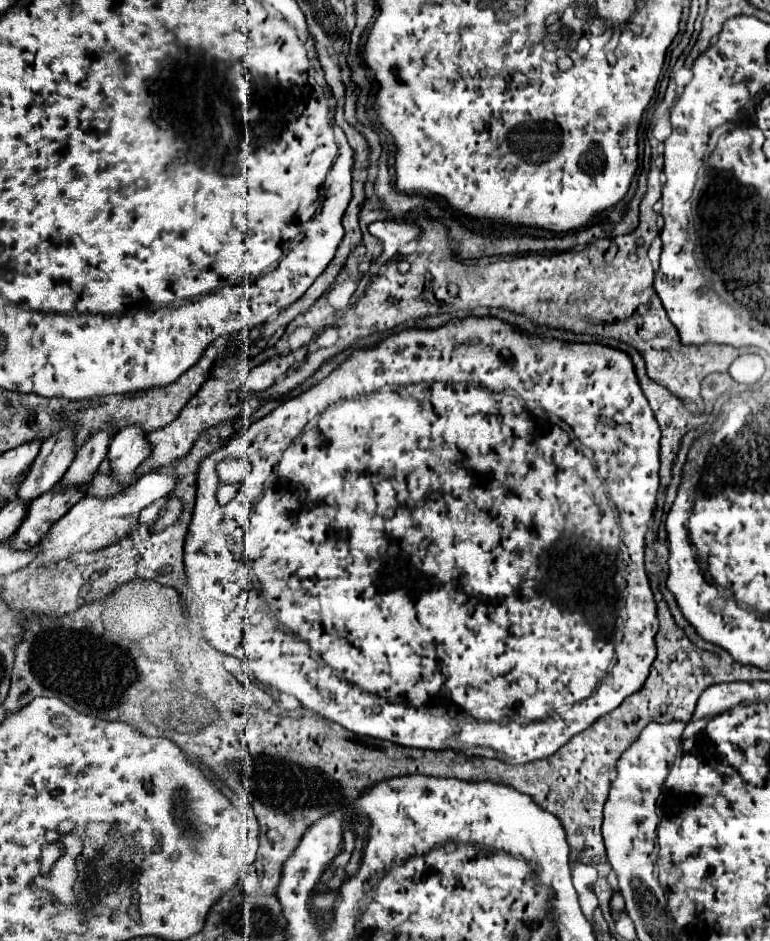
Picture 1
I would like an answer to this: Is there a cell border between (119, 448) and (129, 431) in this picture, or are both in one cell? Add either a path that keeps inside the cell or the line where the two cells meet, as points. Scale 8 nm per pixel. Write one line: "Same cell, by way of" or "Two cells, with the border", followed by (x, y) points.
Same cell, by way of (127, 440)

